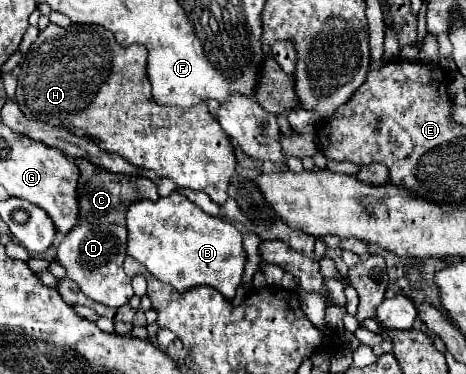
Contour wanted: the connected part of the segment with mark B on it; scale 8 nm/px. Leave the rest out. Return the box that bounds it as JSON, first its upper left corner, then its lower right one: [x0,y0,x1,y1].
[127,191,247,301]

